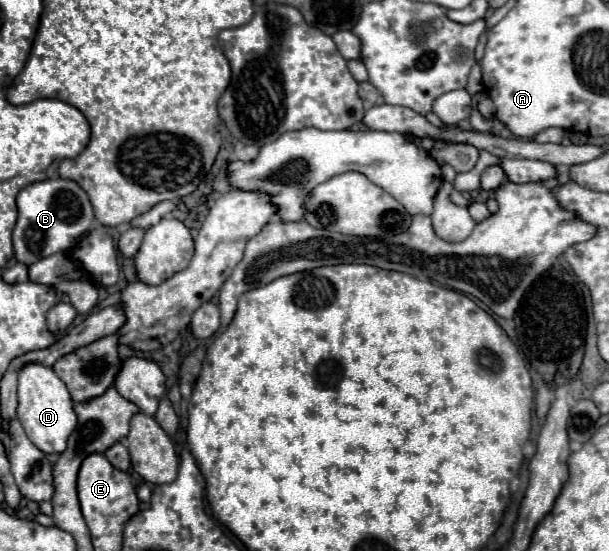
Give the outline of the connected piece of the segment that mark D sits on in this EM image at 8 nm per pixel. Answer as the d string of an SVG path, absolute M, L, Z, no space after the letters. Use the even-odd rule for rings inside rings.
M25 365L19 371L19 381L21 385L17 389L17 419L21 421L27 437L43 453L63 453L67 439L77 425L77 415L73 411L73 401L65 383L55 375L51 367L45 365Z

